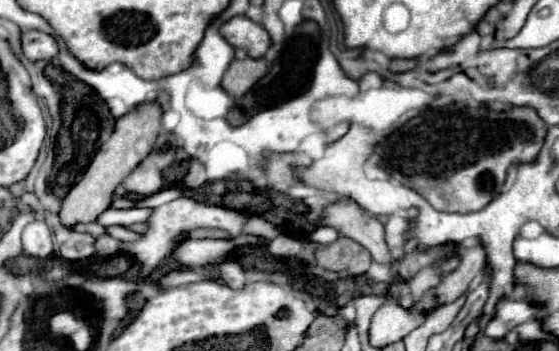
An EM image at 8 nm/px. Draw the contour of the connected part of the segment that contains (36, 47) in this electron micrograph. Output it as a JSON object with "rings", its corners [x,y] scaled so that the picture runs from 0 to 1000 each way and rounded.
{"rings":[[[43,88],[39,94],[39,151],[54,174],[64,174],[64,168],[82,174],[82,168],[100,162],[104,128],[93,100],[82,100],[72,88]]]}

